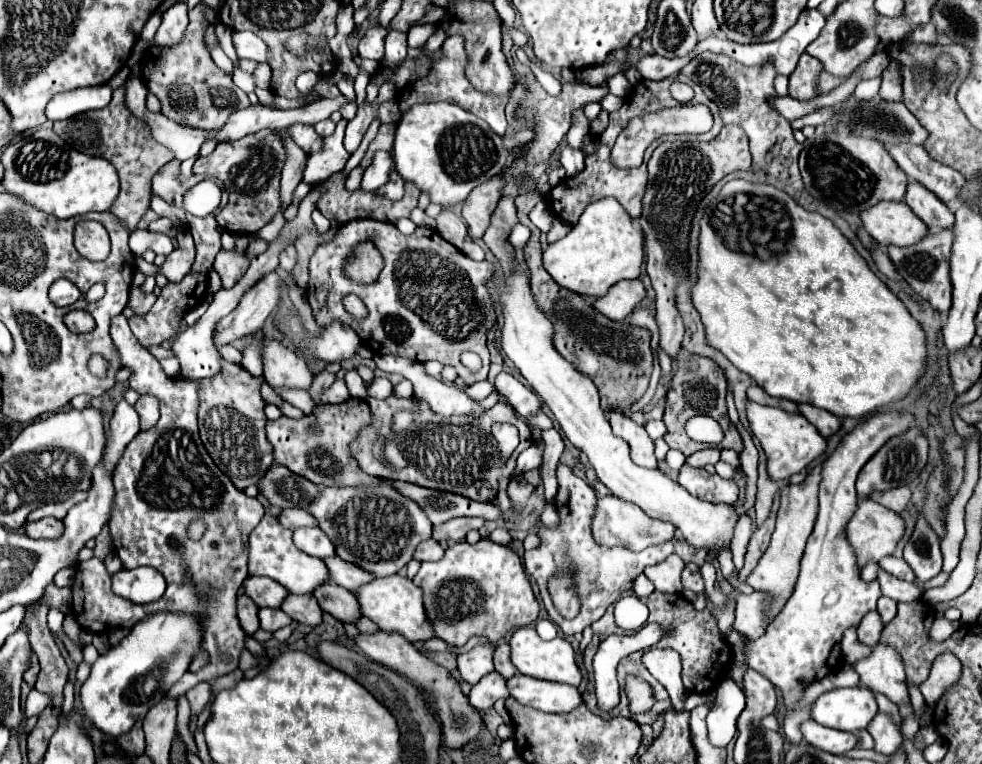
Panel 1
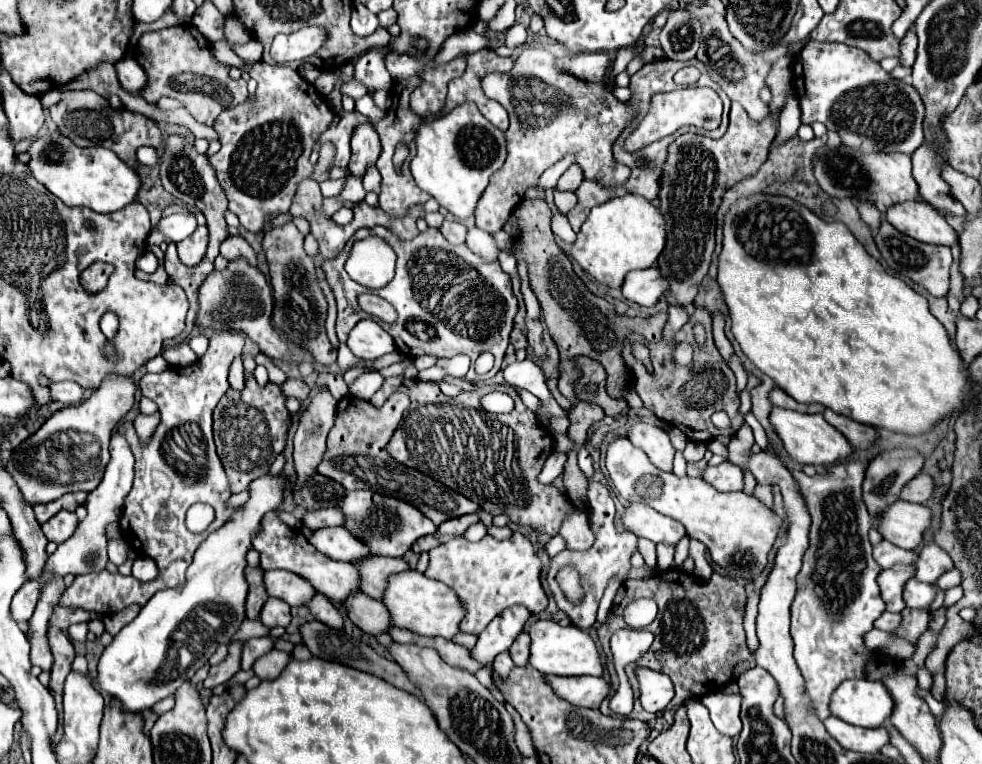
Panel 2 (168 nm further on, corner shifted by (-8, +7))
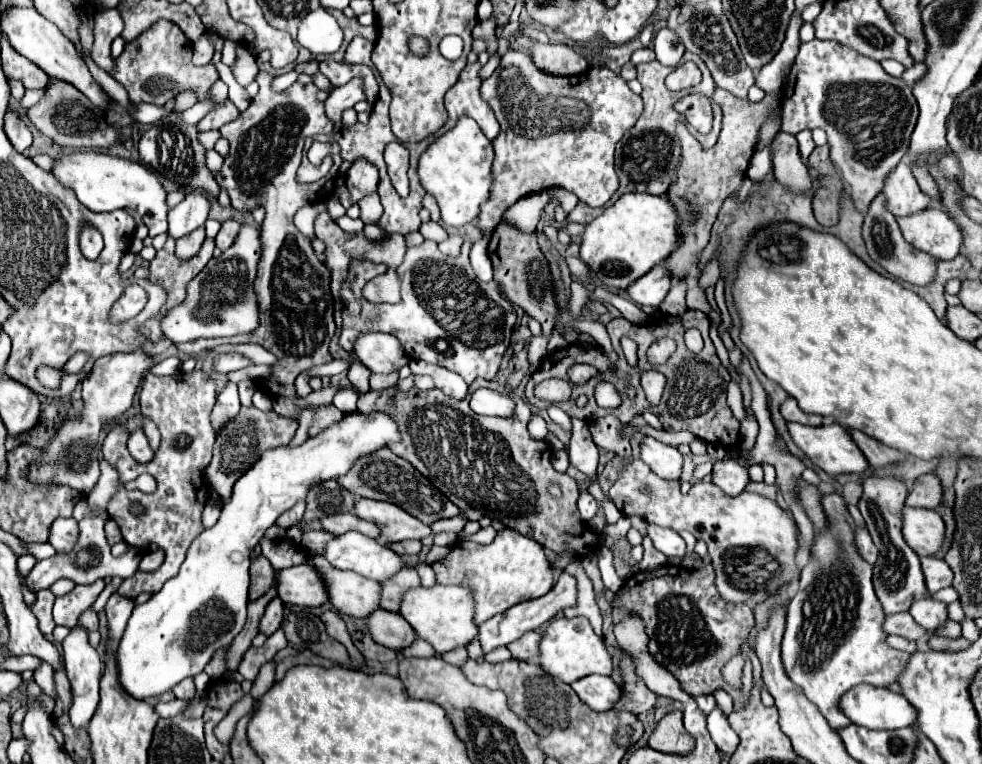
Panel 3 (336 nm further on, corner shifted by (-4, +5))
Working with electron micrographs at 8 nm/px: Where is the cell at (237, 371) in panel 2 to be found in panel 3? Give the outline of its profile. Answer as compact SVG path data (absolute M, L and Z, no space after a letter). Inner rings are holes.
M228 382L218 398L216 398L216 406L212 408L212 414L210 414L210 422L212 422L212 428L214 432L218 434L222 426L226 426L228 422L232 422L236 416L240 414L240 400L238 400L238 388L236 384Z

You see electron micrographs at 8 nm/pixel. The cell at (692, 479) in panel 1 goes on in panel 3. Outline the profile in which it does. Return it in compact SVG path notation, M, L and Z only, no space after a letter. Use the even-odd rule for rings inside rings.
M734 458L720 460L714 464L712 482L716 486L720 486L728 496L738 496L746 488L746 484L750 482L748 468L740 466L738 460L734 460Z

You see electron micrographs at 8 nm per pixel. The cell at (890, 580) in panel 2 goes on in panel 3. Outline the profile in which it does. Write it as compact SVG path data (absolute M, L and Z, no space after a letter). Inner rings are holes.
M870 476L864 480L864 496L858 504L866 526L872 534L872 540L878 548L878 560L874 564L874 590L876 596L884 608L886 614L898 614L906 612L914 598L926 598L928 590L924 584L924 574L920 570L920 558L918 554L906 544L902 536L902 508L906 500L906 486L900 480L894 478L876 478Z

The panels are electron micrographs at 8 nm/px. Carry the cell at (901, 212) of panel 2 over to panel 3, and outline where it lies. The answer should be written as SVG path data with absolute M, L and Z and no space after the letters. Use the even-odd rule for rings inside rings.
M940 208L924 210L910 218L898 218L908 244L930 254L936 260L952 260L960 254L962 232L956 222Z

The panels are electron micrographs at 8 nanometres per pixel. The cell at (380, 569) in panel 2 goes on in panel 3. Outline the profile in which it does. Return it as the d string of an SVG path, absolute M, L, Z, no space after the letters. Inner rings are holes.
M406 568L402 572L398 572L394 578L390 578L390 582L382 584L382 602L380 606L388 612L398 612L400 604L402 604L402 596L420 586L420 576L414 568Z

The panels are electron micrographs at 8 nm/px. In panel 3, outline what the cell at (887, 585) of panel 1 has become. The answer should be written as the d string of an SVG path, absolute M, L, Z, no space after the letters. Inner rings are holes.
M932 596L914 602L908 612L930 634L934 634L936 630L940 630L946 624L946 620L948 620L946 606L942 602L938 602L938 600L934 600Z

